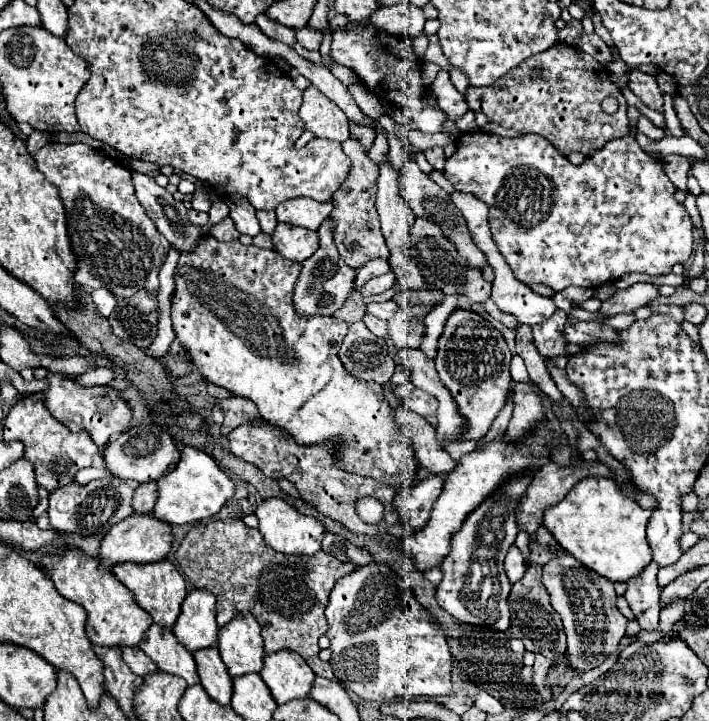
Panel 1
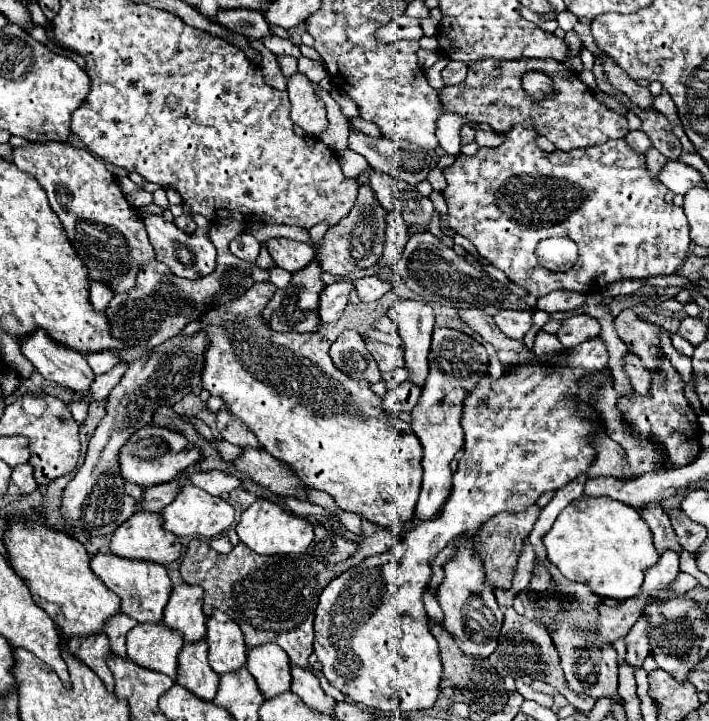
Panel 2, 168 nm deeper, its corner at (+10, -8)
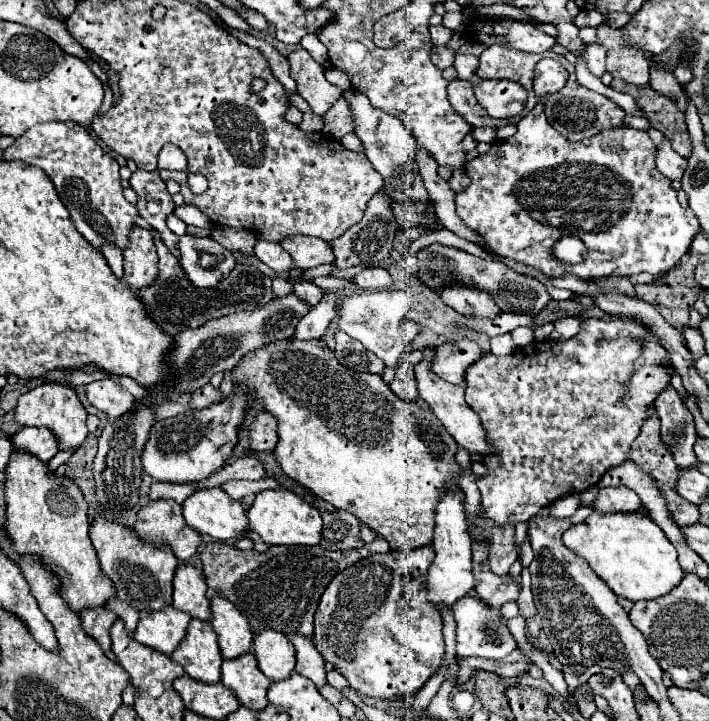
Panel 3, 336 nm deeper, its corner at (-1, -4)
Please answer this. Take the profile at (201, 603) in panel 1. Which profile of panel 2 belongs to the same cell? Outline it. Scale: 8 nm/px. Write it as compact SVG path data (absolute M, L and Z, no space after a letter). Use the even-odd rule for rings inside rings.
M185 583L175 587L165 607L163 623L183 635L185 643L201 641L207 633L207 617L203 613L203 589Z

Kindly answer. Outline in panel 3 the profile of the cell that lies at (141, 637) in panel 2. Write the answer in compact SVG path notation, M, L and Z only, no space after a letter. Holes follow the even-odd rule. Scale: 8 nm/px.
M172 605L158 611L140 611L140 625L136 625L134 639L164 655L172 655L184 639L190 619L188 613L178 611Z

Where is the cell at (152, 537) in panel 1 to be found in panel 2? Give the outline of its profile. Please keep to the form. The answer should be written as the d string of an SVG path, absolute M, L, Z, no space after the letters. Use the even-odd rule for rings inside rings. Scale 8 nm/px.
M137 511L131 519L127 519L109 541L109 553L125 557L125 559L137 559L137 561L153 561L153 563L171 563L181 555L181 543L179 537L161 529L161 515L149 513L149 511Z

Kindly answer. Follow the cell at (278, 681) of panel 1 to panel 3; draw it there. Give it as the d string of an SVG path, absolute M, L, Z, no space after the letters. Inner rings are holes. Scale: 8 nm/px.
M262 629L254 635L254 655L262 673L272 679L280 681L288 677L294 669L294 645L288 637L274 629Z

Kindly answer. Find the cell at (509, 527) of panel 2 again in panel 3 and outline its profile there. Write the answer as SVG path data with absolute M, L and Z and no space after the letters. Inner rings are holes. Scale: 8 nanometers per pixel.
M472 543L472 573L474 573L474 597L488 607L500 609L508 601L516 601L520 587L512 577L496 577L488 567L488 549L484 543Z

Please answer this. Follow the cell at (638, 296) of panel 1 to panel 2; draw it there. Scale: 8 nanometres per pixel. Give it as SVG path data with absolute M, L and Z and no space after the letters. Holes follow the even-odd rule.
M581 313L581 315L573 315L573 317L565 319L561 331L557 333L557 337L567 349L571 349L573 345L579 345L579 343L583 343L587 339L599 337L599 333L601 333L599 321L595 317L591 317L591 315Z

